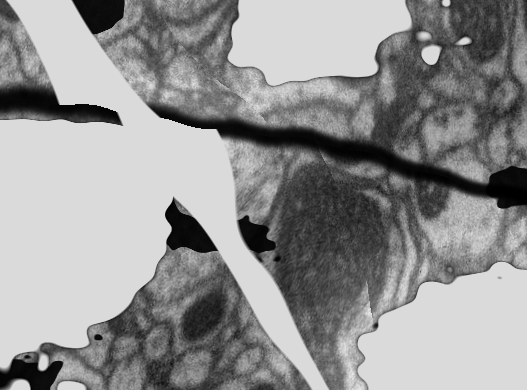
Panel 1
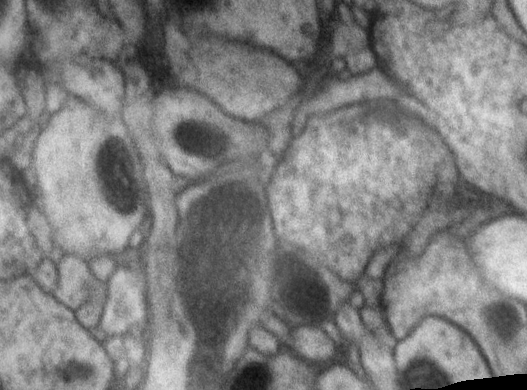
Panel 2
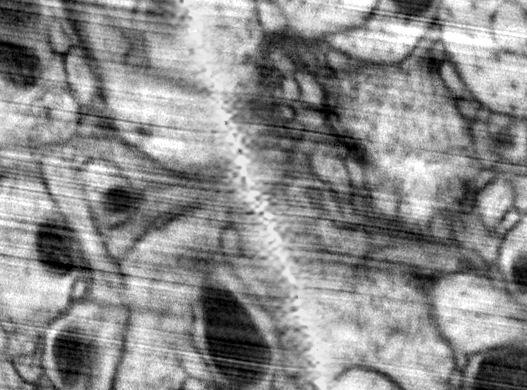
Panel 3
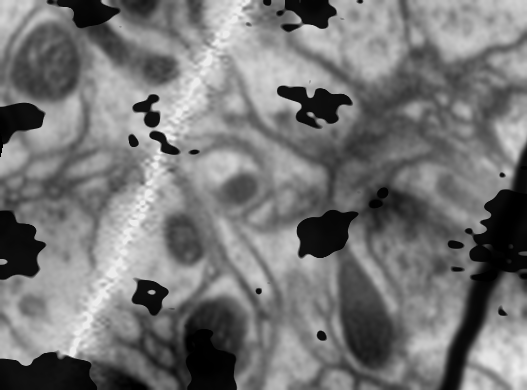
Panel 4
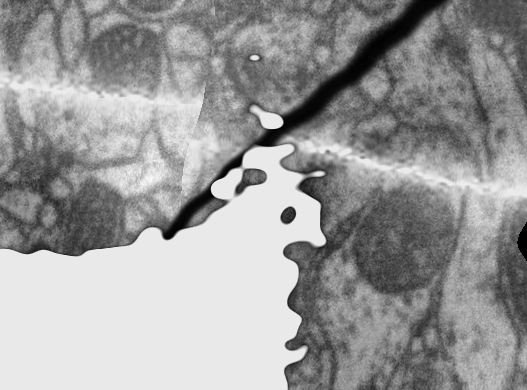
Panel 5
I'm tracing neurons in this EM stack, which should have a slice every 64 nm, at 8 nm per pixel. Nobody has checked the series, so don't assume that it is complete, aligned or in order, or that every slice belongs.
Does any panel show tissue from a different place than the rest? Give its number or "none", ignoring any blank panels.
5

